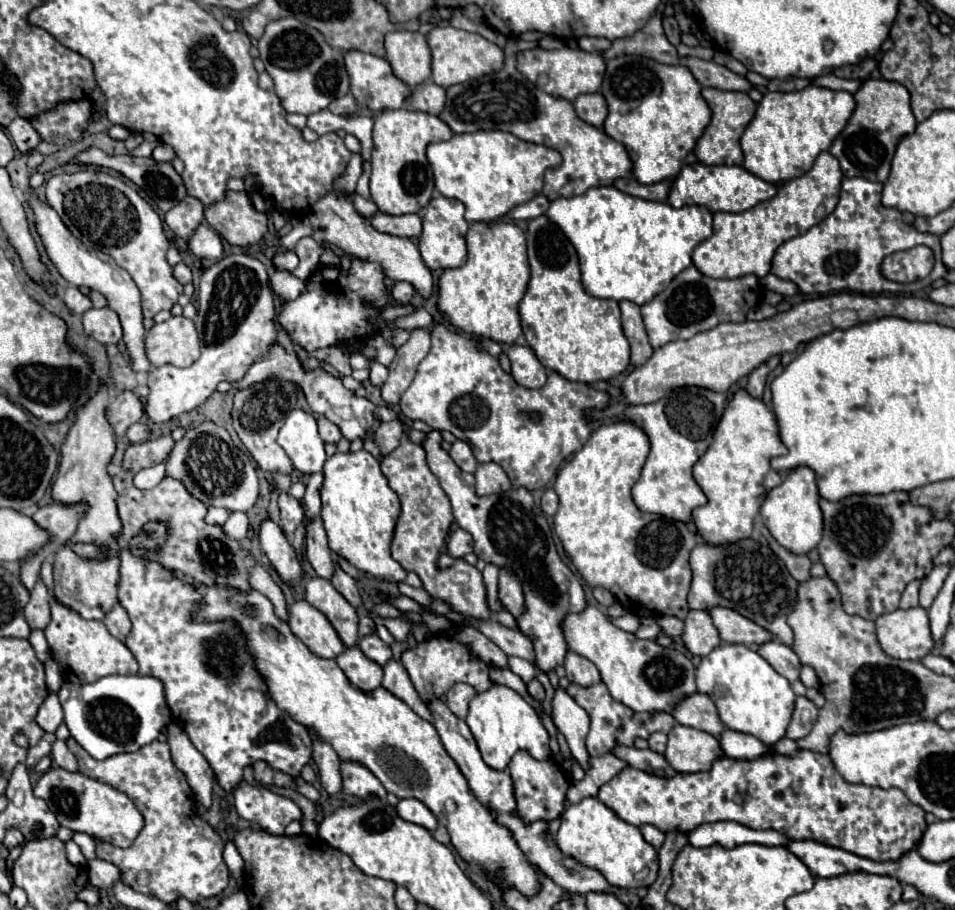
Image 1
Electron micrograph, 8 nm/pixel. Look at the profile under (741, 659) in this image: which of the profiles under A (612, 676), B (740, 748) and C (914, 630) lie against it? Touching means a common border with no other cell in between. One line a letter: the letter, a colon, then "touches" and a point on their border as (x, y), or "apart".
A: touches (694, 677)
B: touches (750, 734)
C: apart

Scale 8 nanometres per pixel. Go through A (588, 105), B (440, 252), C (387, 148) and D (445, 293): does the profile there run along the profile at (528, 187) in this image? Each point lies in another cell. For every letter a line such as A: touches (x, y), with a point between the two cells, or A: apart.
A: apart
B: touches (459, 201)
C: touches (429, 162)
D: touches (487, 222)

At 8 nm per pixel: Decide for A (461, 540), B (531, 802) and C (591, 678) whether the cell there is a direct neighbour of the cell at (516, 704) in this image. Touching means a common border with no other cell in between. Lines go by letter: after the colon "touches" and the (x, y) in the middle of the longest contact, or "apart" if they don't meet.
A: apart
B: touches (529, 755)
C: apart

